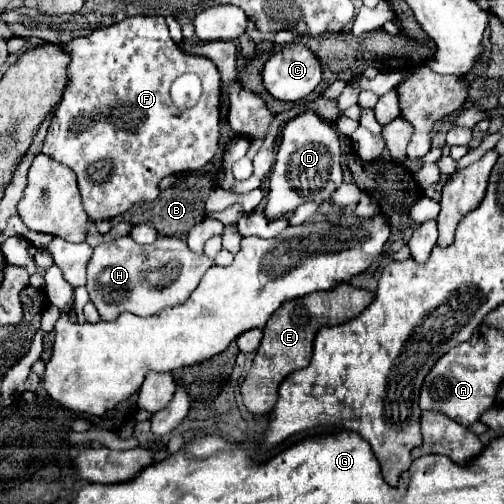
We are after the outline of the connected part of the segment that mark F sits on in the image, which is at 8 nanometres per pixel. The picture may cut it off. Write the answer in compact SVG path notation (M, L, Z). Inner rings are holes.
M130 16L88 36L70 40L62 48L70 54L68 86L48 128L42 152L76 172L84 210L90 220L106 220L126 212L136 202L154 200L158 196L158 182L164 176L200 170L214 158L220 138L220 72L212 60L182 52L170 38L164 16ZM184 72L198 74L204 92L196 106L178 110L170 98L170 84Z

